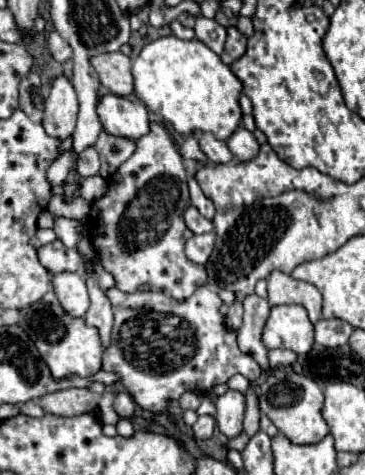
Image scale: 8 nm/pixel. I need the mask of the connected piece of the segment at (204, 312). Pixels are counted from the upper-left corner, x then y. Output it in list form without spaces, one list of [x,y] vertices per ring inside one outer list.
[[[207,286],[197,288],[193,296],[183,302],[169,298],[159,290],[127,294],[117,288],[111,288],[105,294],[111,300],[115,324],[111,332],[111,344],[105,350],[103,368],[119,376],[121,386],[143,410],[151,414],[161,414],[167,410],[169,402],[179,400],[183,392],[191,390],[197,394],[207,394],[215,384],[227,382],[233,374],[243,374],[251,382],[261,376],[261,368],[257,366],[257,362],[237,348],[237,334],[227,330],[223,316],[219,314],[219,306],[223,302],[217,292],[209,290]]]

